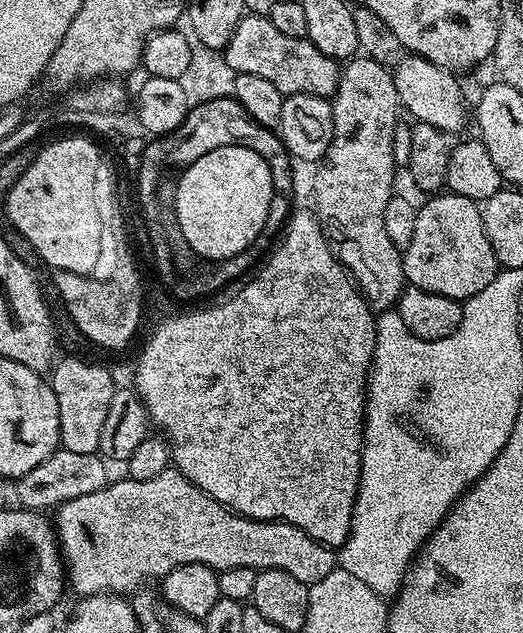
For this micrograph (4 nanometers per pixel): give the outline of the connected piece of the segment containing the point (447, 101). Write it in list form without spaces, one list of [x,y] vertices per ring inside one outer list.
[[[419,55],[403,57],[393,64],[392,74],[398,102],[411,115],[411,120],[427,123],[436,129],[453,133],[466,123],[466,103],[462,100],[462,87],[458,84],[459,76],[432,65]]]

